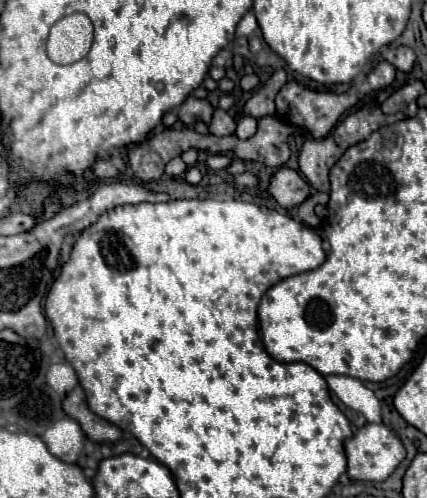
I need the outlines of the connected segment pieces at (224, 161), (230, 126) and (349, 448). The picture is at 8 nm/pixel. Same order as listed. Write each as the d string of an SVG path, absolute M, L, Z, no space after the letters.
M209 155L206 160L206 165L211 170L225 169L231 162L231 159L226 155Z
M217 109L213 115L213 121L209 123L209 129L213 135L235 135L237 123L233 121L233 117L227 111Z
M375 423L361 427L353 437L349 437L345 441L345 453L347 453L347 475L355 481L385 481L405 457L403 443L395 437L395 433L389 427Z

